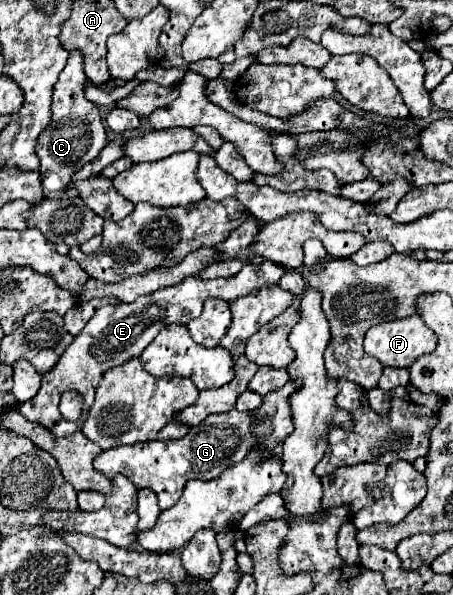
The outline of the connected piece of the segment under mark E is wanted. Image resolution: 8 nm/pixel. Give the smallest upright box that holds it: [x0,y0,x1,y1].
[18,260,286,438]

